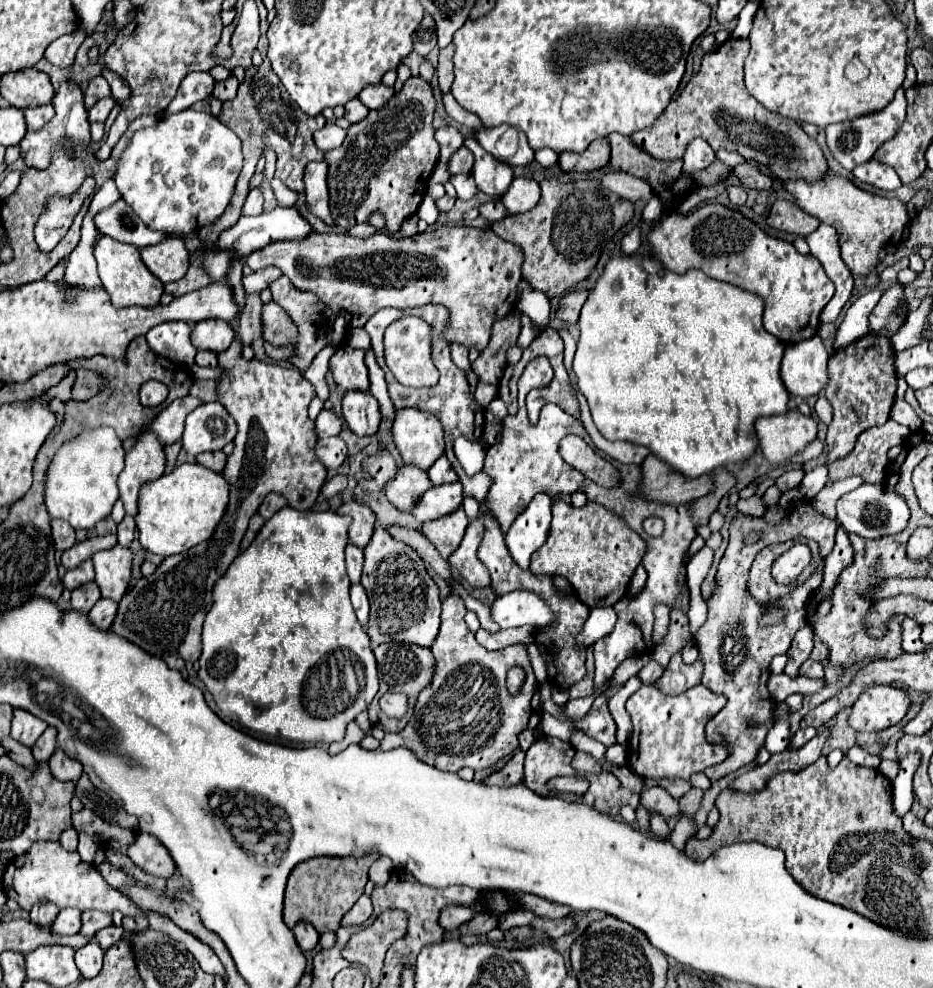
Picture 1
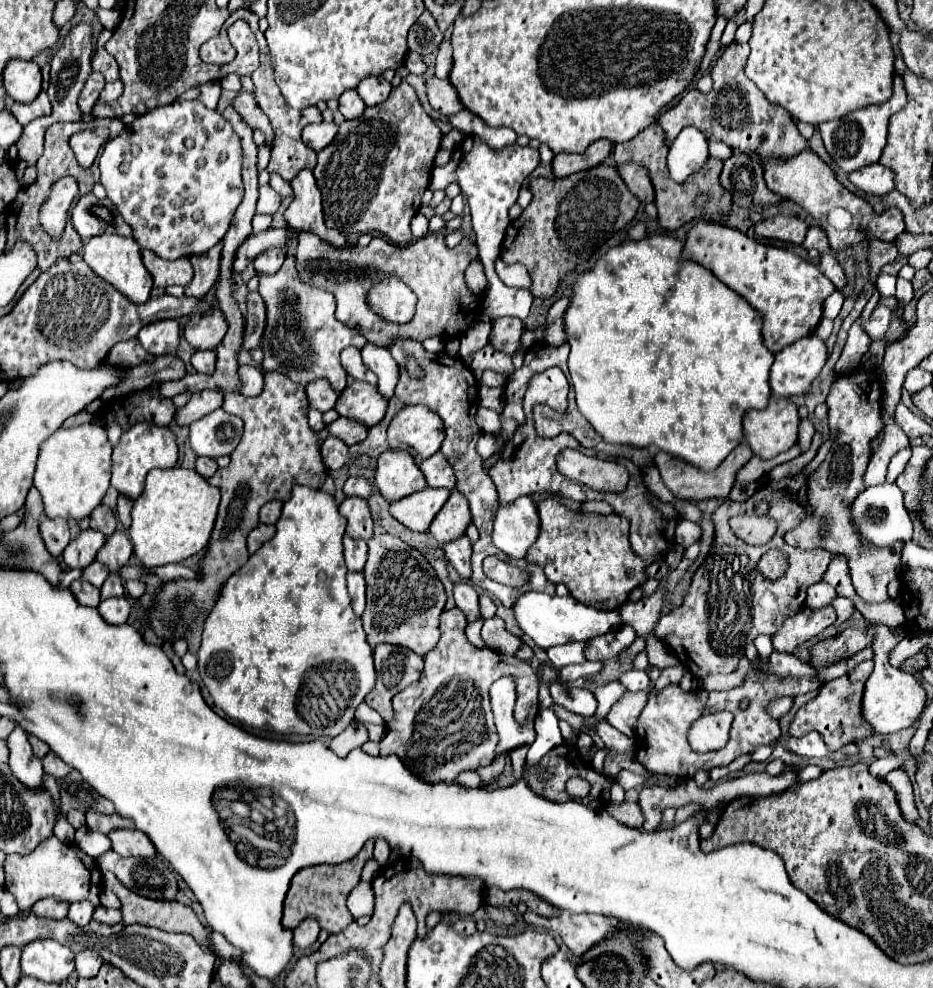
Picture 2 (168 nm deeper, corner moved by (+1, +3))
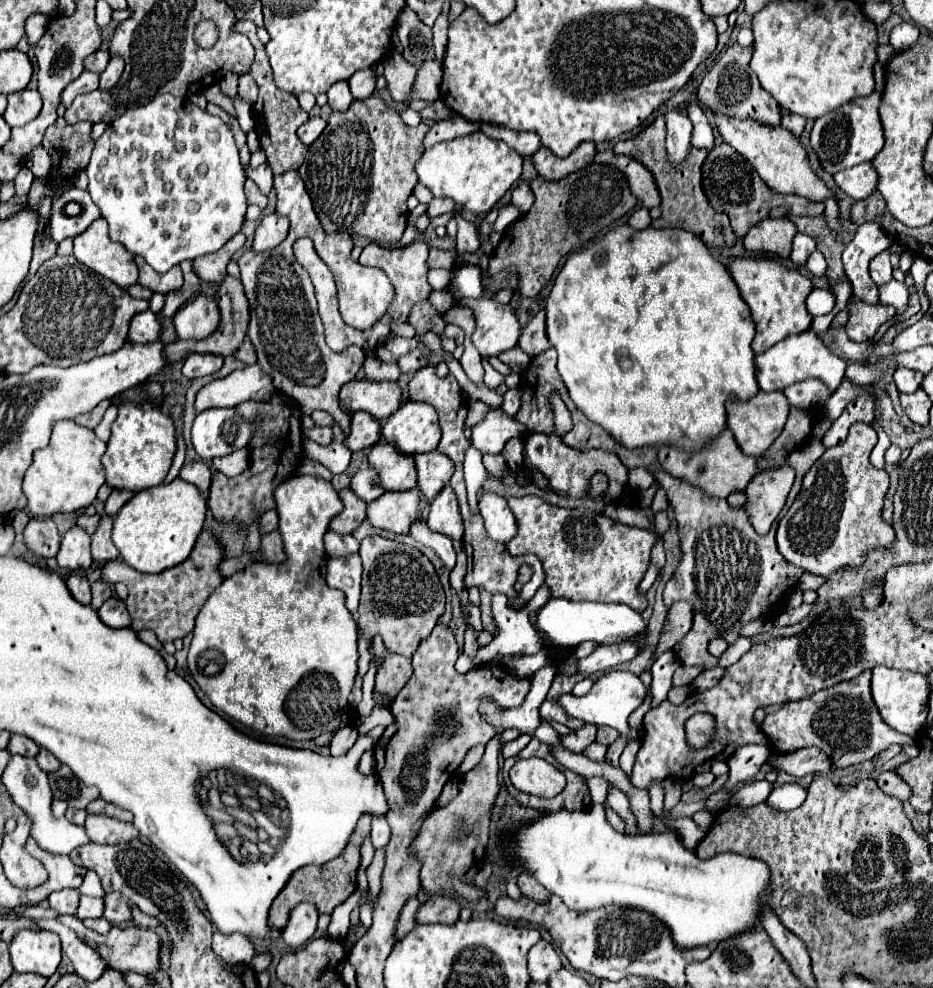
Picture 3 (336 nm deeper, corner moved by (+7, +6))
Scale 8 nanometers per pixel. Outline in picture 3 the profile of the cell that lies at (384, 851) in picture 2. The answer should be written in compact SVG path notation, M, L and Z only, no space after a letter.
M374 819L372 821L372 835L370 835L370 839L372 839L374 849L382 849L382 847L388 845L388 841L390 841L390 827L388 827L388 823L384 819Z

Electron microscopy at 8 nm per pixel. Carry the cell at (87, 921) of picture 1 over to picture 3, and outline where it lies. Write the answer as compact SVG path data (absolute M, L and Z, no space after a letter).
M108 893L104 897L104 919L108 919L112 925L130 921L130 903L120 893Z

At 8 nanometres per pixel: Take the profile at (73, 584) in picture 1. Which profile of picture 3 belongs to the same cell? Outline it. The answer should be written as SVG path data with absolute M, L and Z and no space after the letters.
M202 531L198 543L194 545L192 555L180 565L170 567L162 573L140 573L130 565L126 565L124 561L114 559L102 565L102 581L112 585L122 581L128 587L130 597L126 599L126 607L134 631L152 629L162 643L168 643L174 639L182 639L194 629L196 615L200 613L208 595L222 583L222 577L216 571L220 561L222 561L220 545L208 531Z

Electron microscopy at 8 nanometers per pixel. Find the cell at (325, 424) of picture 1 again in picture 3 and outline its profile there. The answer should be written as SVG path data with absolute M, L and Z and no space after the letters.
M354 413L350 419L350 431L344 435L342 443L350 451L360 451L378 441L380 423L368 413Z

